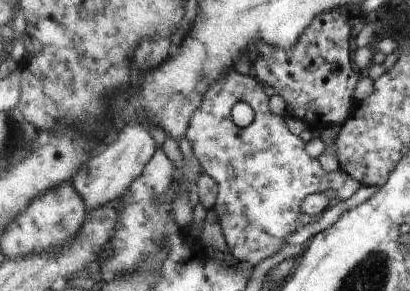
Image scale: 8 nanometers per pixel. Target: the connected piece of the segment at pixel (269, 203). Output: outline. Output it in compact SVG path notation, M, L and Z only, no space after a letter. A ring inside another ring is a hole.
M236 68L230 71L222 83L216 83L207 91L205 102L194 114L187 138L193 146L195 156L203 165L204 173L215 178L219 184L220 193L214 208L219 213L232 253L241 262L252 265L253 269L264 259L276 255L302 227L300 215L304 213L303 201L306 197L332 189L337 191L340 199L347 200L363 186L341 168L336 172L324 171L318 158L309 154L304 139L288 129L285 116L277 115L270 109L266 85L258 77L243 75ZM240 101L247 102L255 111L254 121L247 128L239 127L232 119L232 109Z

